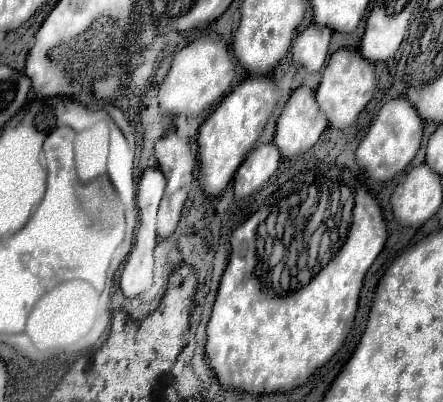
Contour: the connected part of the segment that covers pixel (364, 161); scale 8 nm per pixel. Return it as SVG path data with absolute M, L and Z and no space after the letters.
M406 97L388 101L380 109L366 137L360 141L356 149L356 163L360 165L360 169L364 169L370 175L370 179L380 181L380 183L390 181L392 177L396 177L410 165L416 151L420 149L422 127L424 127L424 121L420 119L420 115L416 113L416 109L410 105Z

